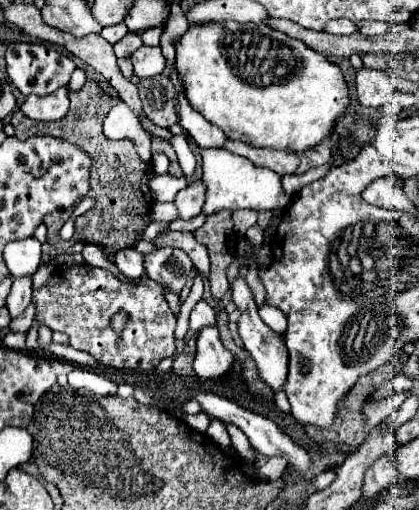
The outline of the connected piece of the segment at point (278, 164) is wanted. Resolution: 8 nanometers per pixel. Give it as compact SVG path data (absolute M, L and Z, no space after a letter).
M229 139L225 145L227 151L233 151L235 155L247 157L253 165L257 167L265 167L275 171L277 175L285 177L285 175L293 175L295 169L299 167L299 157L291 151L275 151L275 149L259 149L253 145L247 145L243 141L233 141Z

